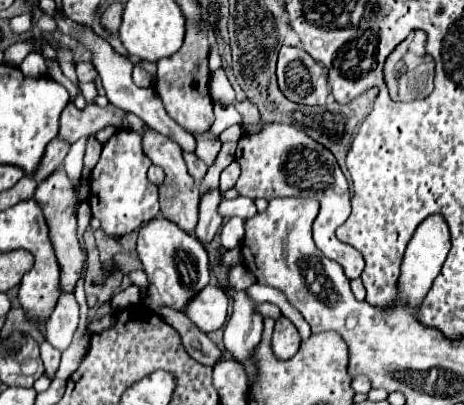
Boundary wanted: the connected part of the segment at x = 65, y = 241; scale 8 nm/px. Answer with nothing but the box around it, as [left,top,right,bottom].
[34,167,88,293]

